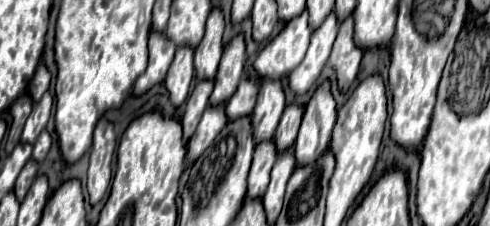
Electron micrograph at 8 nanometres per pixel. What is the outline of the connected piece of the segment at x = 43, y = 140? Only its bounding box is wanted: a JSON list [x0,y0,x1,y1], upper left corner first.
[32,129,50,161]

